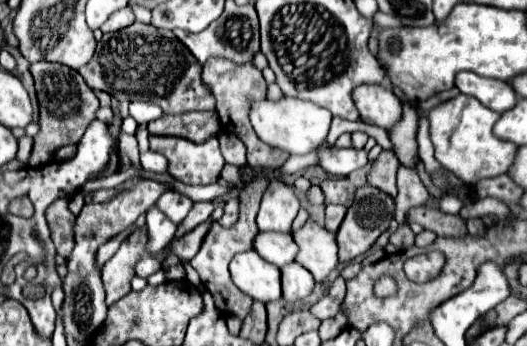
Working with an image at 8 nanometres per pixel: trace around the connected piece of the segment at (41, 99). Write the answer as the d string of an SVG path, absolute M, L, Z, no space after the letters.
M38 61L38 63L30 65L30 73L34 77L36 97L38 97L38 105L40 105L40 121L38 121L40 131L34 137L34 147L32 147L28 165L38 167L38 165L50 163L52 155L60 147L80 141L80 137L84 135L84 129L94 119L94 113L100 107L100 103L98 103L94 91L84 83L82 75L66 65Z

